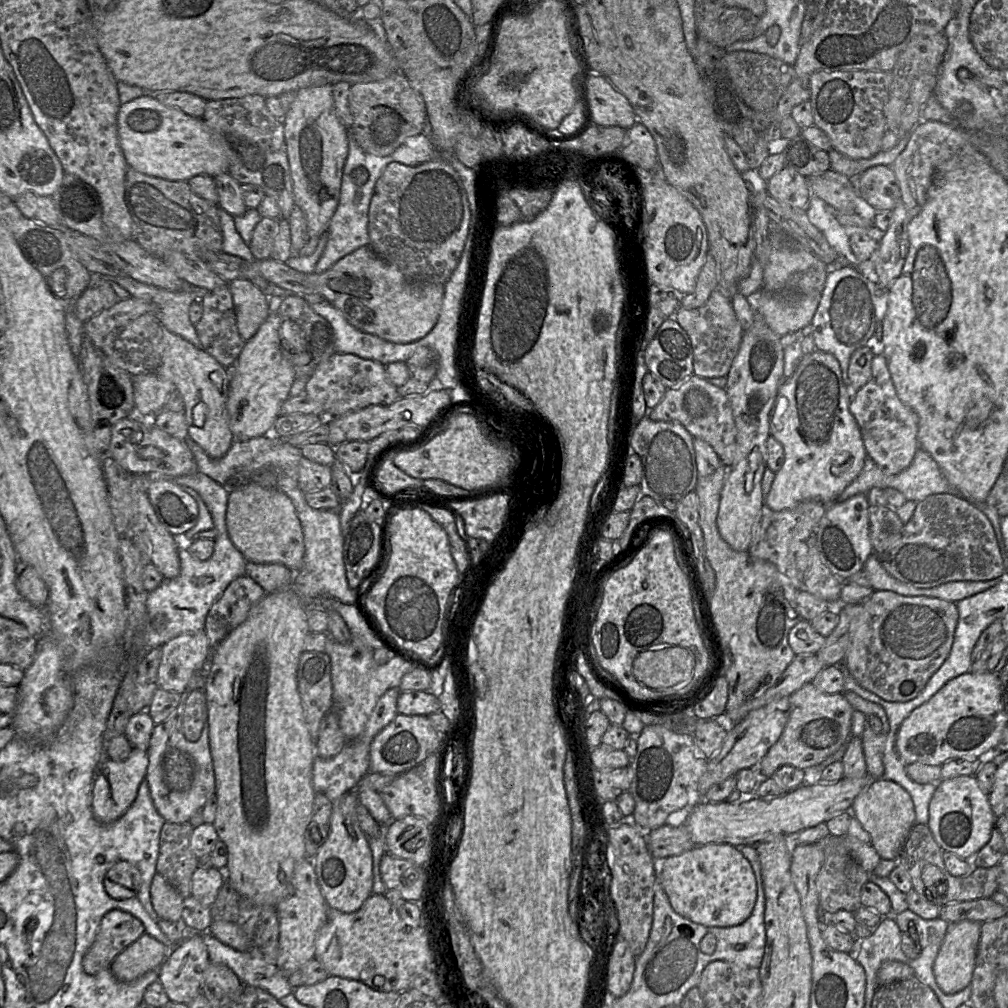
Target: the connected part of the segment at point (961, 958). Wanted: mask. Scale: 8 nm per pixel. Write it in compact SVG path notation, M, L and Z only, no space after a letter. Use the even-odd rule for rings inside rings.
M971 920L950 923L933 965L935 980L944 993L956 994L970 985L981 924Z

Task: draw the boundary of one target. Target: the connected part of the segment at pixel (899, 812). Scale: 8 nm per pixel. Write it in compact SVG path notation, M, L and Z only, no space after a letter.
M884 778L872 782L855 798L855 818L871 838L870 844L882 859L896 859L912 827L916 824L915 807L910 794L898 783Z

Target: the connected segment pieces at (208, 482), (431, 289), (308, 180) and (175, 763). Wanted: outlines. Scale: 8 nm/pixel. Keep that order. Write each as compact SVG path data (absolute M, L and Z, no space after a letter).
M196 472L194 474L189 474L189 475L182 475L182 476L176 477L175 479L172 479L172 480L174 480L176 484L178 484L179 486L181 486L183 488L191 488L191 489L194 489L198 492L198 494L204 500L208 510L210 511L210 514L212 516L213 523L214 523L214 528L217 530L217 536L218 536L218 526L217 526L217 524L219 524L220 527L221 527L221 524L222 524L222 528L224 529L224 526L225 526L226 530L227 530L226 512L227 512L228 498L229 498L229 492L230 492L229 489L226 489L224 486L220 485L215 480L213 480L212 478L208 477L207 475L205 475L201 472Z
M362 246L346 255L324 273L299 272L286 263L272 259L247 261L239 266L232 266L223 261L208 262L209 268L227 282L236 279L264 278L268 282L295 294L319 294L341 311L345 319L356 329L373 334L394 343L411 343L426 336L436 325L444 297L444 284L414 281L407 278L396 266L378 256L373 249Z
M331 85L312 86L298 90L282 121L294 201L295 205L303 211L308 225L309 240L297 254L301 257L312 255L320 237L327 234L330 220L339 203L343 168L349 153L348 129L341 123L335 113Z
M205 669L197 673L187 690L179 694L180 702L168 719L153 728L147 749L148 767L145 780L158 813L166 822L186 823L201 811L206 801L215 794L215 774L209 746L209 725L204 723L201 736L196 742L190 742L182 731L185 702L192 689L202 688L205 684Z

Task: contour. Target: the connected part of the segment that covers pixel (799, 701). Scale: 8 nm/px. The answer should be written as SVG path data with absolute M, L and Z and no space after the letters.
M810 682L792 693L789 701L789 716L785 728L778 741L756 767L761 778L772 777L783 765L791 765L802 770L818 765L847 745L853 737L854 708L843 693L827 694Z

